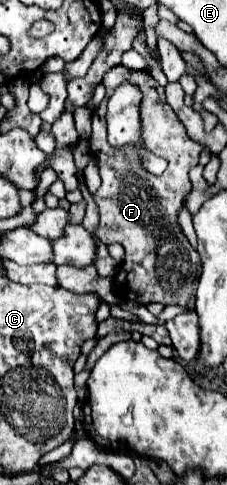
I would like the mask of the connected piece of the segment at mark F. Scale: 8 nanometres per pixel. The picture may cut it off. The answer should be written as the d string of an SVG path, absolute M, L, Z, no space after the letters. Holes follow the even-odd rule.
M115 65L111 67L105 75L103 75L103 85L107 89L107 95L103 99L103 103L93 111L93 133L89 139L89 147L91 153L97 155L97 163L101 169L101 187L95 193L95 203L99 207L99 227L97 227L97 237L103 243L121 243L125 247L125 263L121 265L119 273L115 275L115 289L119 289L117 293L123 299L131 299L137 303L163 303L163 305L183 305L183 307L193 307L195 305L195 285L199 279L199 253L189 245L187 237L183 235L181 227L177 225L177 215L185 205L185 197L191 193L191 181L189 181L189 169L197 165L199 161L199 153L205 149L205 145L193 141L187 135L185 125L179 121L179 117L175 115L175 111L171 109L171 105L165 99L165 91L163 87L147 73L147 71L135 71L135 69L127 69L123 65ZM121 83L137 83L143 99L139 105L139 115L141 121L141 131L144 147L157 157L167 159L169 167L161 173L161 175L153 175L141 165L141 161L137 155L136 149L132 145L125 145L121 149L113 149L107 143L107 101L113 95L113 91L121 85Z

